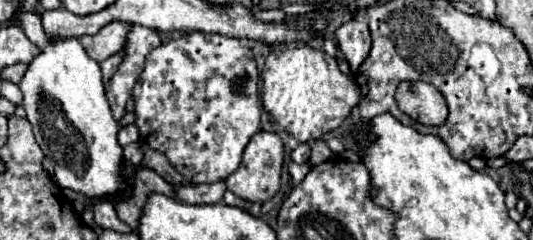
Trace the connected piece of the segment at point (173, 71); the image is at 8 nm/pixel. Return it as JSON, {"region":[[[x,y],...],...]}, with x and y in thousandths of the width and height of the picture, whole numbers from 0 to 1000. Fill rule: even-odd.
{"region":[[[356,133],[289,200],[270,267],[270,292],[248,375],[251,517],[263,542],[263,583],[308,642],[315,675],[360,767],[398,767],[428,742],[454,667],[469,575],[488,542],[488,308],[469,192],[450,158],[417,142]]]}

